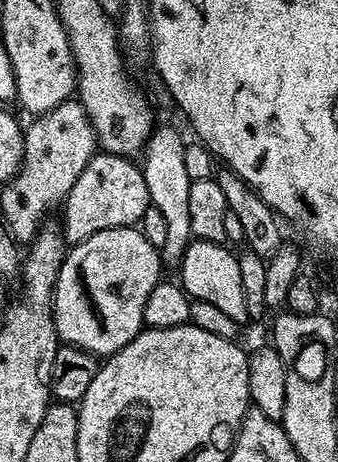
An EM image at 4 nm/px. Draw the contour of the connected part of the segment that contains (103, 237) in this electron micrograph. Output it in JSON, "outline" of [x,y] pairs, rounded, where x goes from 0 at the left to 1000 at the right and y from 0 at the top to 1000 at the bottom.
{"outline":[[[408,491],[317,494],[210,532],[192,550],[157,634],[157,686],[169,727],[204,747],[284,773],[322,773],[411,723],[426,708],[432,645],[476,606],[485,587],[470,537]]]}

